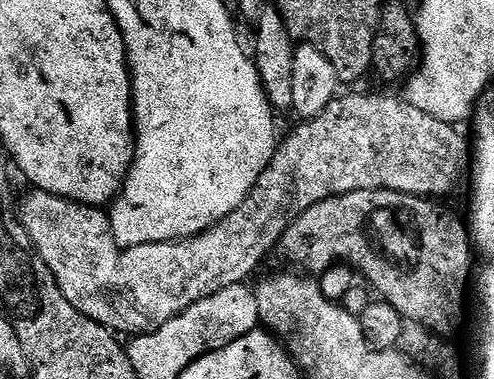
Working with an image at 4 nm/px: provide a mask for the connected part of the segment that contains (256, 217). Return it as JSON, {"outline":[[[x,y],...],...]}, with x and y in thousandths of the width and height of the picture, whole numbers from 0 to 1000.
{"outline":[[[688,248],[674,266],[666,266],[666,277],[642,309],[632,314],[615,314],[581,356],[581,369],[567,375],[557,391],[557,412],[545,425],[545,435],[528,456],[528,467],[520,478],[516,496],[500,512],[496,530],[488,530],[488,541],[480,541],[480,551],[472,551],[472,562],[464,562],[464,573],[455,573],[447,583],[433,588],[423,604],[415,604],[405,620],[385,620],[379,631],[358,631],[352,641],[296,641],[294,646],[277,646],[275,652],[239,652],[233,641],[233,628],[225,612],[225,573],[215,554],[180,546],[172,536],[152,536],[144,525],[128,525],[119,515],[103,515],[97,504],[81,504],[77,499],[57,501],[57,515],[43,525],[34,546],[34,565],[40,583],[47,588],[47,602],[59,615],[59,625],[67,636],[71,662],[83,678],[83,689],[91,689],[91,699],[99,699],[99,710],[111,734],[111,749],[123,763],[123,773],[132,773],[132,794],[140,794],[140,805],[148,805],[148,815],[156,815],[172,836],[180,836],[188,847],[196,847],[206,863],[217,863],[229,879],[241,873],[265,873],[263,879],[304,879],[316,873],[326,858],[334,858],[342,847],[350,847],[350,836],[364,831],[374,815],[383,815],[399,794],[407,794],[415,784],[423,784],[431,773],[447,773],[447,763],[464,763],[482,747],[498,749],[500,734],[514,720],[524,704],[524,691],[547,668],[549,660],[567,649],[573,617],[585,604],[585,594],[593,594],[593,583],[601,583],[601,573],[609,573],[609,562],[617,562],[617,551],[626,551],[634,541],[642,541],[642,530],[658,530],[676,515],[696,515],[698,509],[715,509],[717,504],[737,504],[739,499],[755,499],[757,504],[802,504],[804,509],[828,509],[830,515],[860,515],[866,520],[897,520],[889,515],[913,515],[929,493],[929,480],[937,470],[947,470],[949,454],[957,441],[957,388],[945,367],[935,356],[927,332],[903,325],[901,319],[885,319],[885,309],[868,309],[868,298],[852,298],[852,288],[844,288],[836,277],[828,277],[824,264],[800,251],[700,251]]]}

